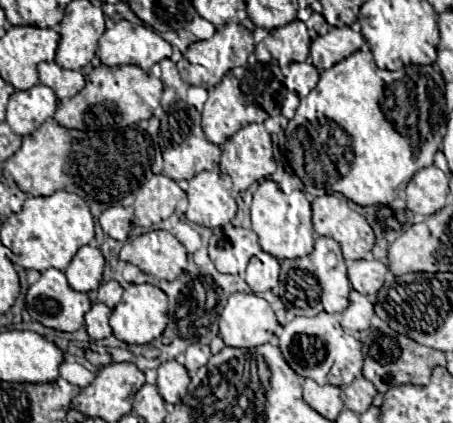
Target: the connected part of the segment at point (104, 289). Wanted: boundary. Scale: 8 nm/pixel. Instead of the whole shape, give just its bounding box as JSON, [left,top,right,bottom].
[98,281,122,309]

